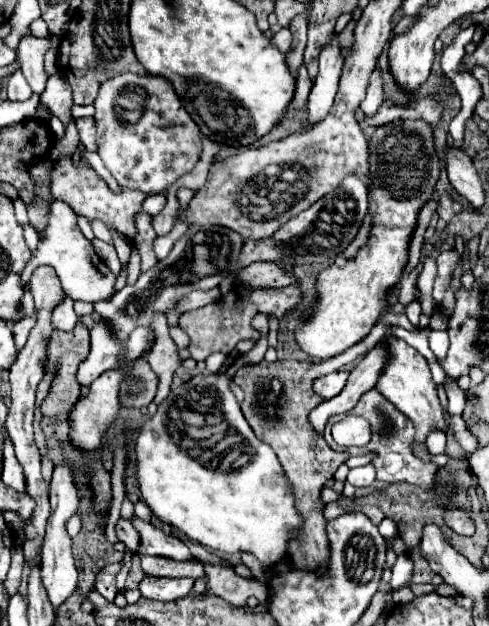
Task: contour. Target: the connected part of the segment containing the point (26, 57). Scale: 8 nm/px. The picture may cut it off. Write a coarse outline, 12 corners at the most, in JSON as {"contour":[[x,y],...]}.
{"contour":[[25,36],[17,48],[21,72],[35,94],[47,78],[43,56],[59,46],[51,38]]}

